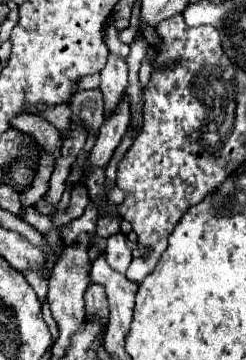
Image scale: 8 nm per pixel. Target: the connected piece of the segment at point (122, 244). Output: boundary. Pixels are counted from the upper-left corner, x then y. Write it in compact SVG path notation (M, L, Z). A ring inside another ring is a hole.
M116 233L116 235L108 237L106 261L114 271L126 273L126 269L132 261L132 251L130 251L130 245L128 245L128 239L124 233Z

